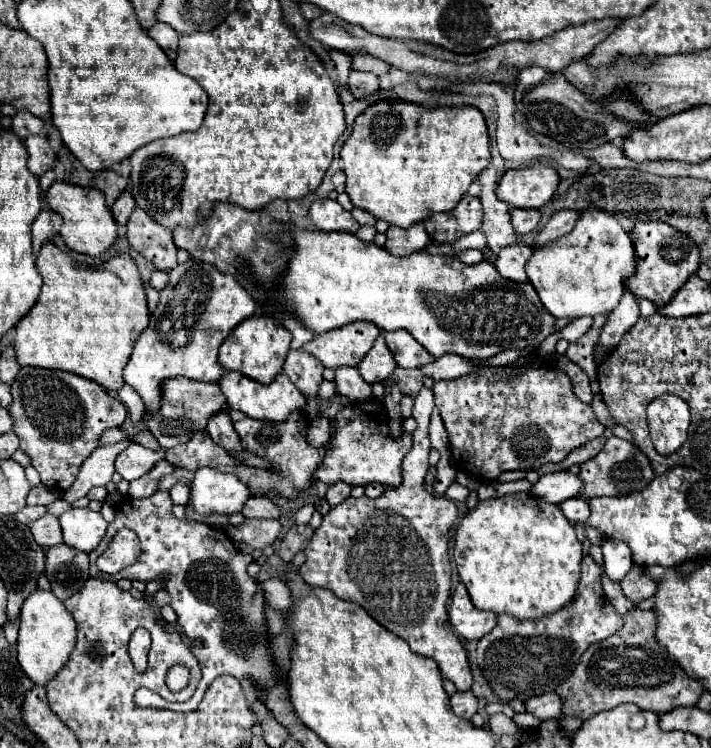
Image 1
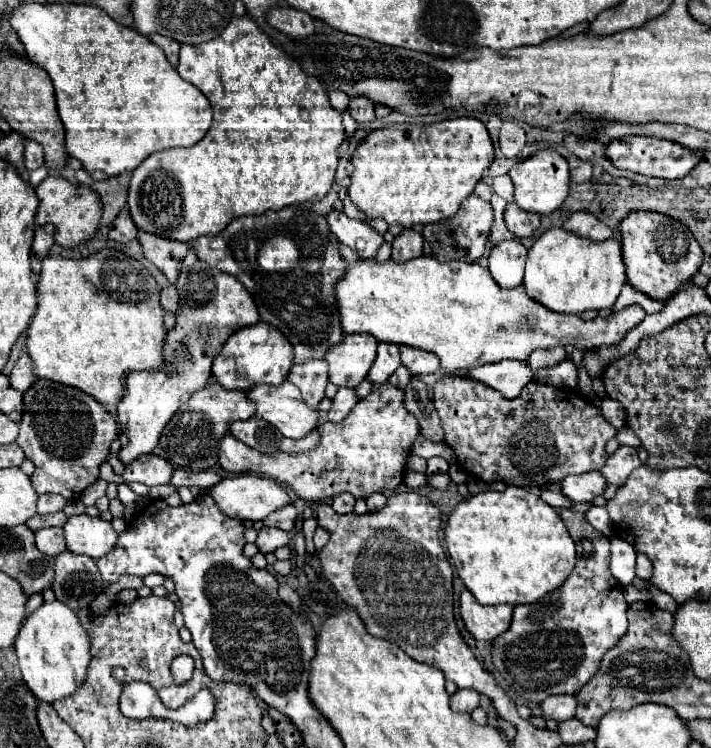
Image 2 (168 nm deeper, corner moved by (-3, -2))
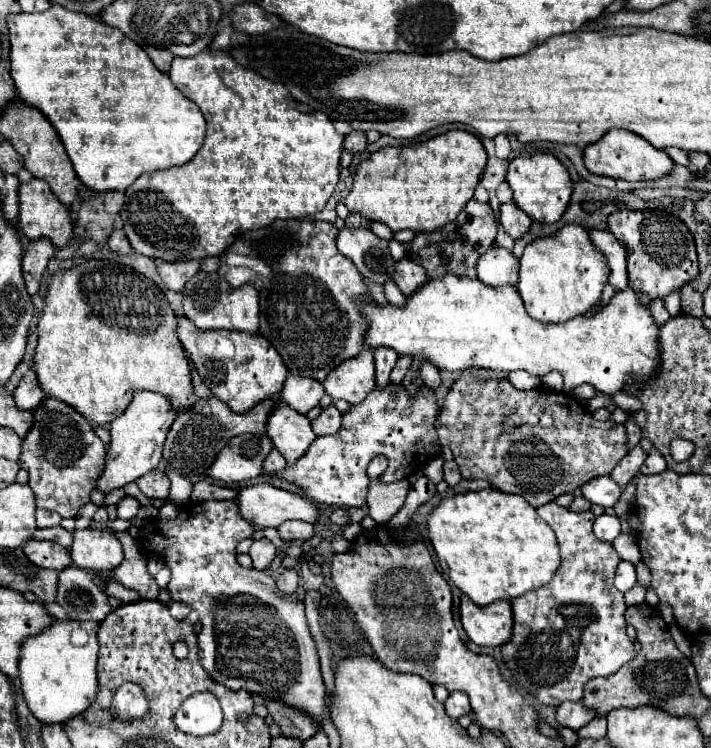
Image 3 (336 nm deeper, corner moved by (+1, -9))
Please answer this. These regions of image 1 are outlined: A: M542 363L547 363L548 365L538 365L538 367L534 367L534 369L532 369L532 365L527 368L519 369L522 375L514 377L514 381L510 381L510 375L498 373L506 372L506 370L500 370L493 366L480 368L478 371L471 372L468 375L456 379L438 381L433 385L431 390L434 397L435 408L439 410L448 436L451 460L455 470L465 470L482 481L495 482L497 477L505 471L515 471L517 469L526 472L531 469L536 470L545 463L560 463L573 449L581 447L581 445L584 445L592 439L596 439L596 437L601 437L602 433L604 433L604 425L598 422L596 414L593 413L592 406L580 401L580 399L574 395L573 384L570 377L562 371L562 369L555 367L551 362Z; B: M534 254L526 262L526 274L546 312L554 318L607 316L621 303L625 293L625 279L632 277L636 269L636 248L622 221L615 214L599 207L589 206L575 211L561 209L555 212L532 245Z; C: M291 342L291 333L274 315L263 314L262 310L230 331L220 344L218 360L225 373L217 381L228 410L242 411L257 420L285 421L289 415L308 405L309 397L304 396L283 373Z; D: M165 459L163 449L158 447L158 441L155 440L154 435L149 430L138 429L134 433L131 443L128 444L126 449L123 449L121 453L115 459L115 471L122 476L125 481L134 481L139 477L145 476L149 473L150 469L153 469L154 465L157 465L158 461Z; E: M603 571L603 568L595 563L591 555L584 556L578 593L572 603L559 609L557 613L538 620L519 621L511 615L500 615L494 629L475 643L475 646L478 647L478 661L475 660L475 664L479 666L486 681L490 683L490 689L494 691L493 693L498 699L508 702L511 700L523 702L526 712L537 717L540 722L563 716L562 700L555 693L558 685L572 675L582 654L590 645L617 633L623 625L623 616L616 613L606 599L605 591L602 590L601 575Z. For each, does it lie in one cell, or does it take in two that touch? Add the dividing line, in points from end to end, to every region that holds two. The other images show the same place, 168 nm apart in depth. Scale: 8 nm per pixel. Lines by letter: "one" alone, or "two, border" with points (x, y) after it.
A: one
B: two, border (579, 212), (568, 232), (534, 250)
C: two, border (225, 370), (233, 369), (239, 371), (259, 383), (269, 383), (282, 372)
D: two, border (131, 441), (133, 440), (151, 449), (159, 448)
E: two, border (554, 692), (543, 692), (531, 696), (523, 702)

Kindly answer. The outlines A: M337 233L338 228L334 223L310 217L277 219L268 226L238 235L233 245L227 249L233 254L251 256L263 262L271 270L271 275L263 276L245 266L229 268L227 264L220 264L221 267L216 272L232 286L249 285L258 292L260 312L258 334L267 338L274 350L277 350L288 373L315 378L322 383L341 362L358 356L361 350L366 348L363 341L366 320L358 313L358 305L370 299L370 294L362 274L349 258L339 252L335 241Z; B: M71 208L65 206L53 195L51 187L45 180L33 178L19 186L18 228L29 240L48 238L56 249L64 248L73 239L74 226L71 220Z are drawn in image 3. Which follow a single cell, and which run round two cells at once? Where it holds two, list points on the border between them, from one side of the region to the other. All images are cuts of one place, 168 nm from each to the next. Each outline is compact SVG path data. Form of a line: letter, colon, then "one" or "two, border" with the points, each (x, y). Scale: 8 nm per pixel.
A: one
B: one

